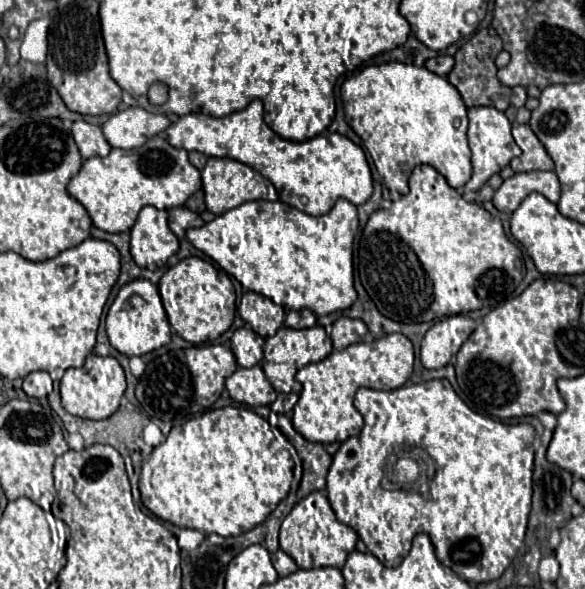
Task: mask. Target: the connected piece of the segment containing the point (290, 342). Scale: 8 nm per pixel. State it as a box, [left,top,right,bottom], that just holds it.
[260,325,332,393]

